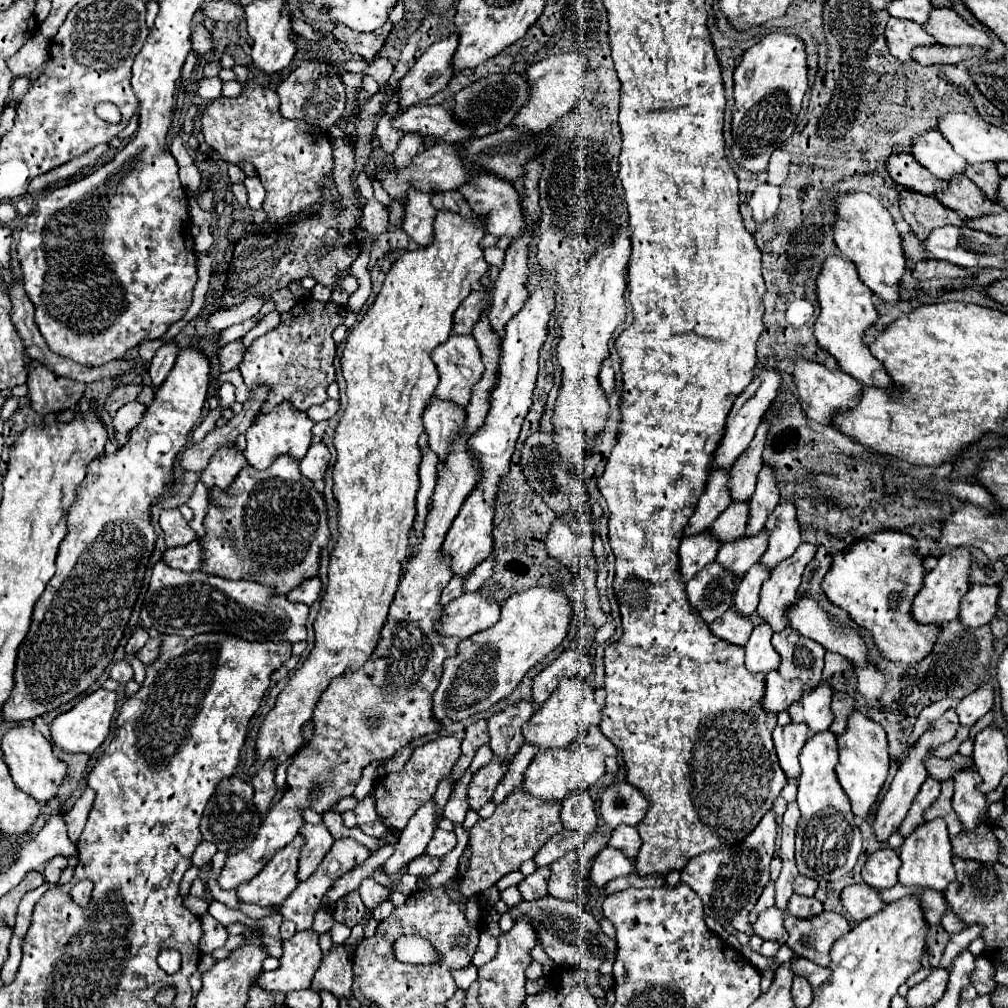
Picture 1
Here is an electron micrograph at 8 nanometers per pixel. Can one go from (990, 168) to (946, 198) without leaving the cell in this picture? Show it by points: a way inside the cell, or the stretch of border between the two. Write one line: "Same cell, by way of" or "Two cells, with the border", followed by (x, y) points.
Two cells, with the border (963, 175), (968, 177), (970, 181), (973, 181), (989, 197), (990, 201)

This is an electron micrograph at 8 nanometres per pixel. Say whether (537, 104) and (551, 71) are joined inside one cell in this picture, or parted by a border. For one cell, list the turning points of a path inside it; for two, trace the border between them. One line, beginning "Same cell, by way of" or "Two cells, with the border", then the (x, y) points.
Same cell, by way of (551, 89)

